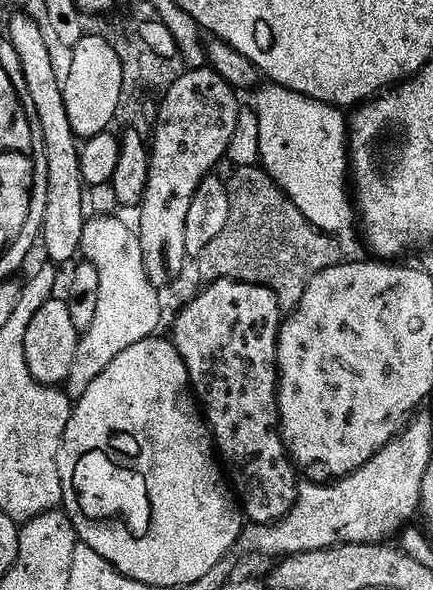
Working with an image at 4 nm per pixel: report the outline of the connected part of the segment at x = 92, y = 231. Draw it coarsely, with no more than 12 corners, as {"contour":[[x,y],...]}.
{"contour":[[131,225],[84,226],[100,274],[96,322],[64,383],[74,402],[162,320]]}

